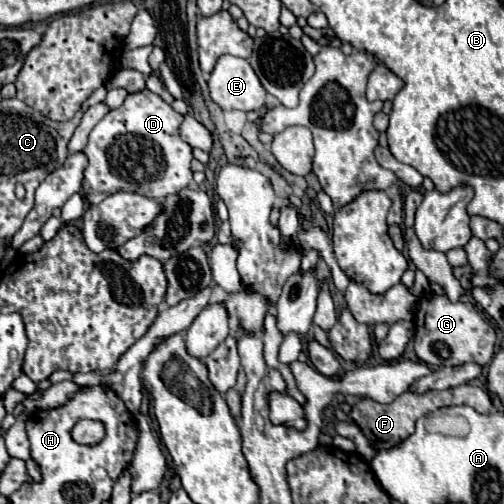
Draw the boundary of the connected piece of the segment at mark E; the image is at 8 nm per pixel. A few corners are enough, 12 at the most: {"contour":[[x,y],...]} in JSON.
{"contour":[[218,58],[208,80],[222,110],[260,110],[268,94],[250,62]]}

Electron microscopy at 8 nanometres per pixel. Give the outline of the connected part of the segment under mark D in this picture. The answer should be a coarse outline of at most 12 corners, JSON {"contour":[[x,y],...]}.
{"contour":[[128,94],[90,132],[82,196],[192,182],[182,114]]}

